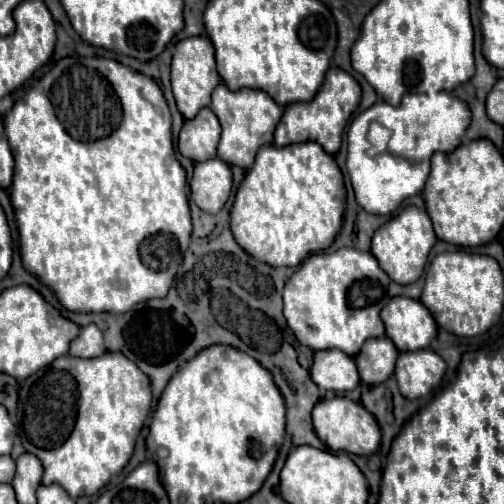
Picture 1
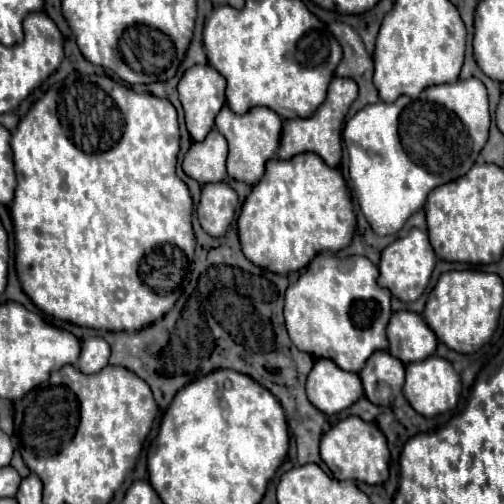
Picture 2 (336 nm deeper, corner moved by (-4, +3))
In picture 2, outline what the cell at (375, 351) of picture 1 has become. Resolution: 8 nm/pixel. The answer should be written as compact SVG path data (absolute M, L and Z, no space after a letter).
M376 351L358 373L362 379L364 395L374 405L388 407L402 391L405 382L405 366L388 351Z

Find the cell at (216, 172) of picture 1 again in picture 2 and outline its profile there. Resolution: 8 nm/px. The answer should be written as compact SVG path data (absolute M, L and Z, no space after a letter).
M228 183L204 185L198 205L198 221L202 229L212 237L222 237L236 215L236 205L238 195Z

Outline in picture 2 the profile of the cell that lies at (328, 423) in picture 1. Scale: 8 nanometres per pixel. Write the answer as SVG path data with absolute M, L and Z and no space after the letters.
M346 417L338 425L330 427L320 441L320 457L338 481L354 479L368 485L384 485L390 475L390 453L384 433L374 423L366 423L360 417Z

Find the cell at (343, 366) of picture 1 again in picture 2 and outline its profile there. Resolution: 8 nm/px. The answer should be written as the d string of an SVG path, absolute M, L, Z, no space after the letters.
M316 359L308 375L306 393L310 403L324 415L336 415L364 395L360 377L338 369L330 359Z

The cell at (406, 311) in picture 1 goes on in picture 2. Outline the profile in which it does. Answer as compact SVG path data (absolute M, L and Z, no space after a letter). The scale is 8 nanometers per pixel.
M394 313L390 317L386 333L390 341L388 353L404 361L404 365L408 365L408 361L422 361L436 351L436 335L432 333L432 329L428 329L418 313Z

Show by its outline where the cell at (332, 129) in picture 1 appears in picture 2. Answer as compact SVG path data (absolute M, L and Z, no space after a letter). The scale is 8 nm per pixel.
M334 77L332 83L330 83L330 87L328 87L326 101L314 111L314 115L310 115L308 119L290 119L290 121L284 121L282 141L280 141L280 147L278 147L278 157L280 159L288 159L288 157L294 157L296 153L312 151L326 165L338 167L340 159L342 159L342 143L340 143L342 123L344 123L344 117L346 117L352 101L356 97L358 97L358 85L352 79Z

